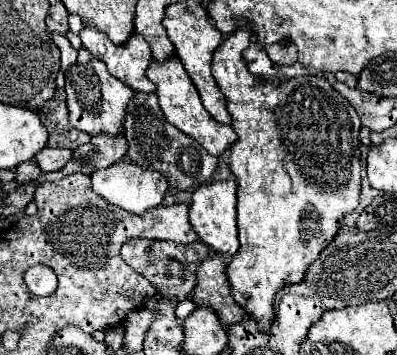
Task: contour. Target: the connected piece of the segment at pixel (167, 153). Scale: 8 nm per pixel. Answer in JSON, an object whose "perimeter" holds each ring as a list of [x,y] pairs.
{"perimeter":[[[135,92],[135,98],[129,102],[127,108],[129,110],[125,118],[125,140],[129,142],[127,156],[131,162],[165,174],[169,182],[167,192],[171,194],[195,188],[195,180],[211,180],[213,172],[217,170],[217,158],[207,154],[199,142],[185,136],[165,120],[155,94]]]}

